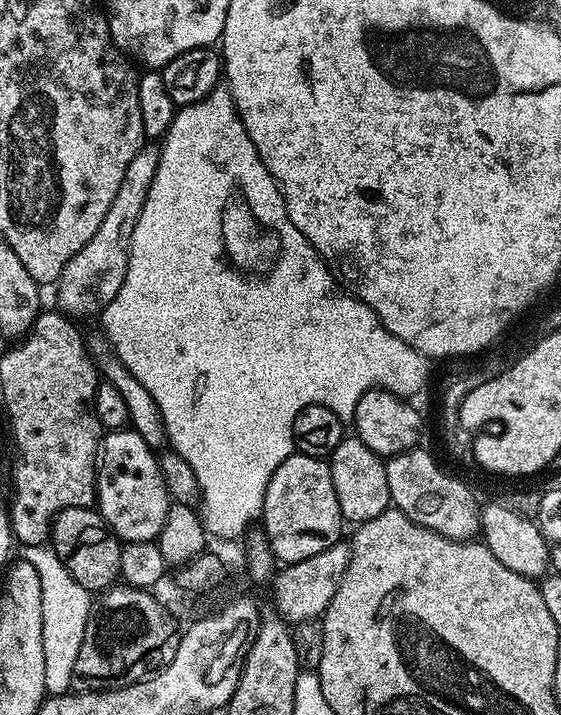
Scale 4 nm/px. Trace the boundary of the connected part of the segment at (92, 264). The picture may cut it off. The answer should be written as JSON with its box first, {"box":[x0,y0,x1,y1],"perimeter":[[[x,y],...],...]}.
{"box":[58,146,160,316],"perimeter":[[[145,146],[140,153],[126,166],[126,174],[122,177],[122,186],[118,186],[118,194],[114,194],[114,202],[110,202],[110,210],[106,210],[106,218],[102,218],[102,226],[98,226],[98,234],[66,262],[66,270],[62,270],[58,281],[60,288],[59,307],[65,313],[78,312],[82,316],[103,313],[104,307],[114,302],[114,294],[122,290],[122,282],[128,269],[128,247],[134,234],[134,226],[138,226],[138,214],[142,214],[142,206],[146,206],[146,194],[150,194],[150,182],[154,182],[154,174],[158,170],[160,153],[155,147]]]}

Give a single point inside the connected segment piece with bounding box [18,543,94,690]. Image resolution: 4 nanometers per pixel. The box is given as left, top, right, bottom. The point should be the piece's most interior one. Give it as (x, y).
(66, 607)

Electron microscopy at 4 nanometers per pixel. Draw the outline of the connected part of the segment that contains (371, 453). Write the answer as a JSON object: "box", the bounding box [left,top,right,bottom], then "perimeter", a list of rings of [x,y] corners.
{"box":[327,434,392,526],"perimeter":[[[355,434],[345,435],[342,442],[327,457],[330,478],[334,482],[334,494],[338,498],[341,517],[352,526],[365,524],[370,518],[378,518],[392,504],[390,482],[386,482],[386,460]]]}

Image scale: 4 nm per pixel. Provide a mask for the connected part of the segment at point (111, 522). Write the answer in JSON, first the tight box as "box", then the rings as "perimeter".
{"box":[96,430,170,542],"perimeter":[[[131,430],[108,432],[100,441],[100,455],[96,470],[96,504],[100,515],[115,536],[119,536],[124,542],[156,540],[162,530],[162,522],[166,522],[169,503],[170,497],[162,482],[160,461],[154,449],[137,432]]]}

